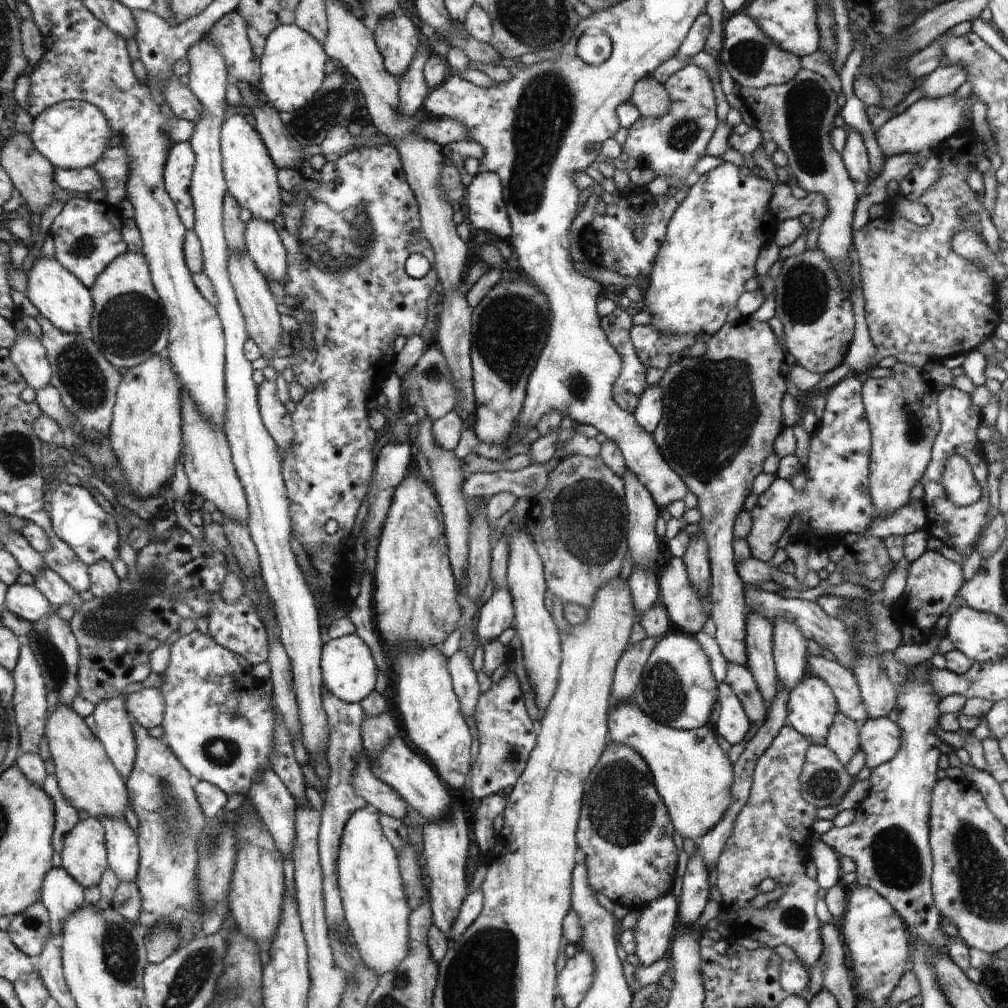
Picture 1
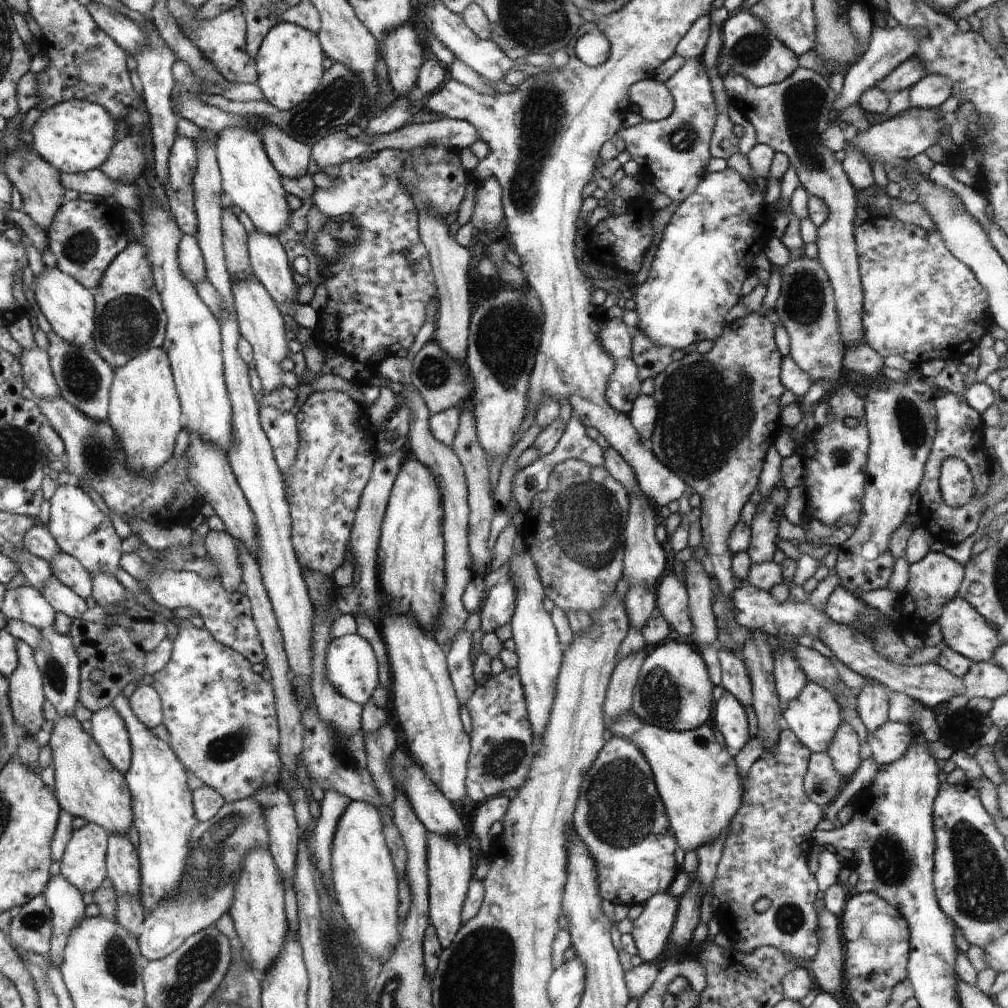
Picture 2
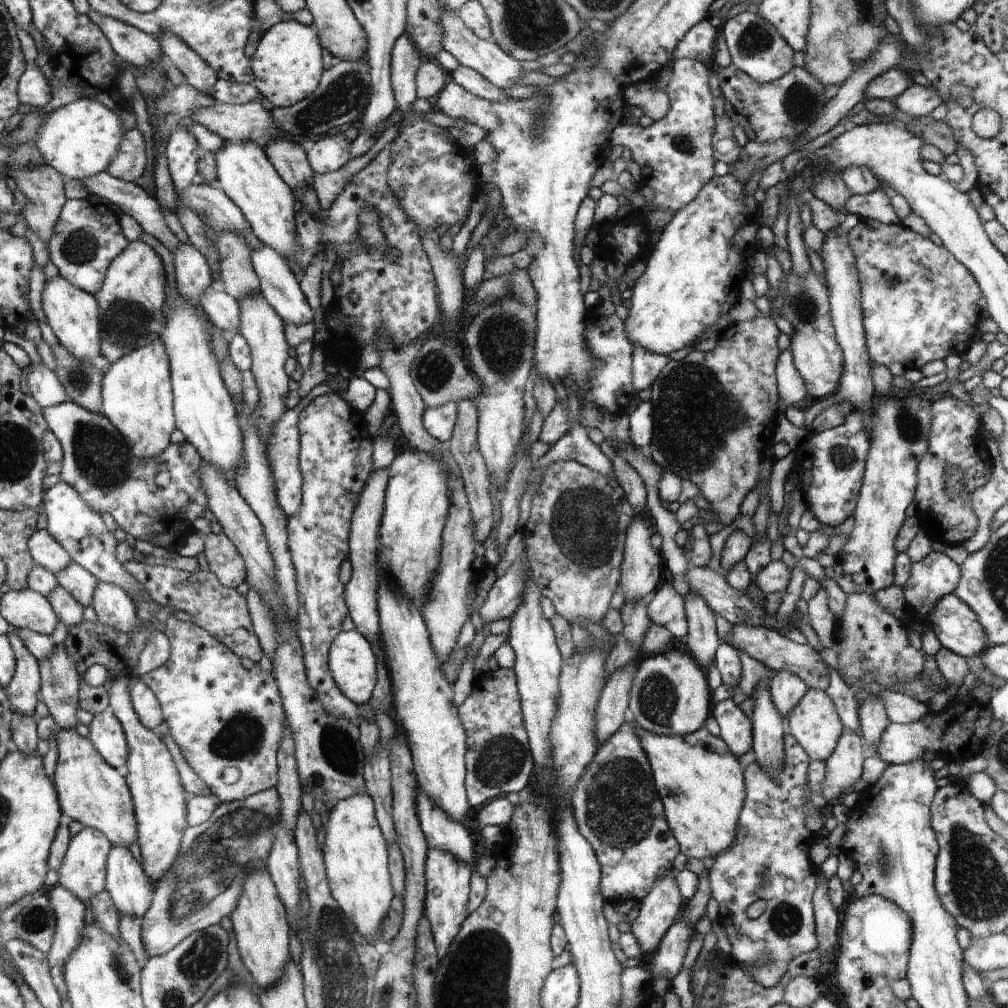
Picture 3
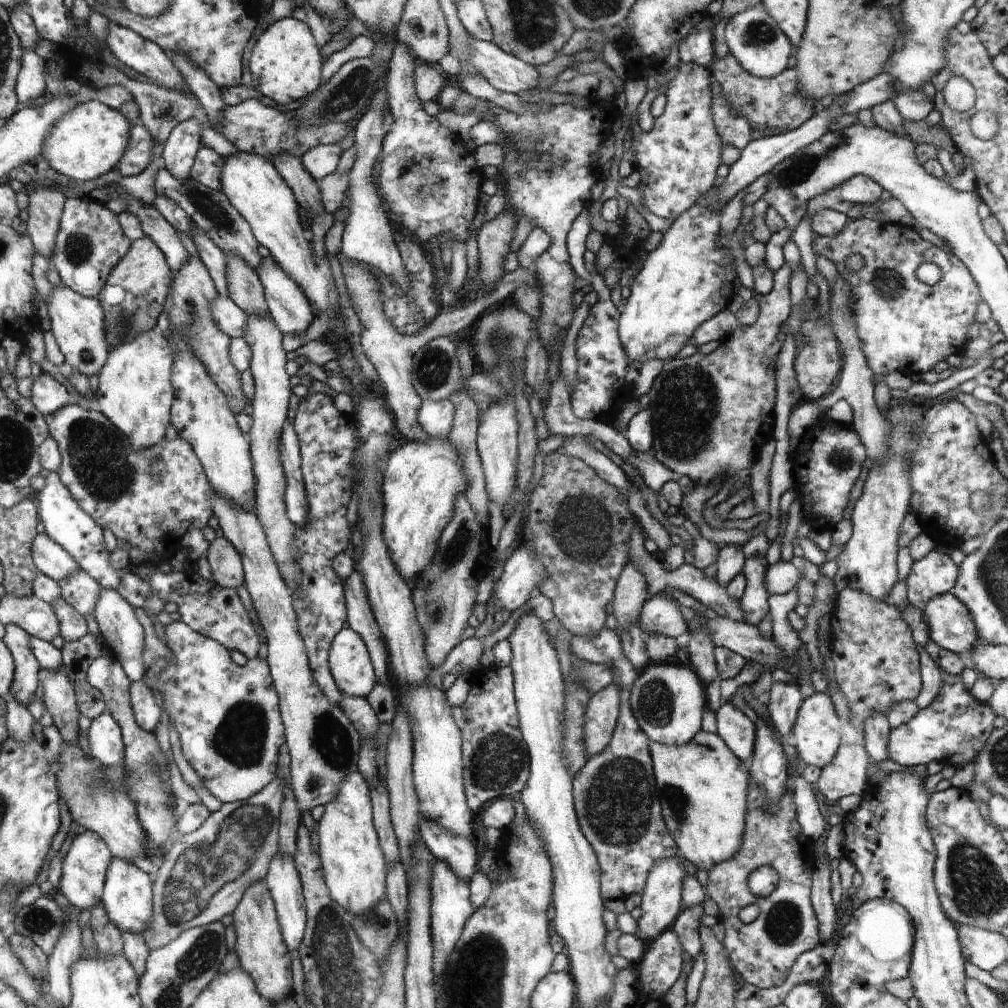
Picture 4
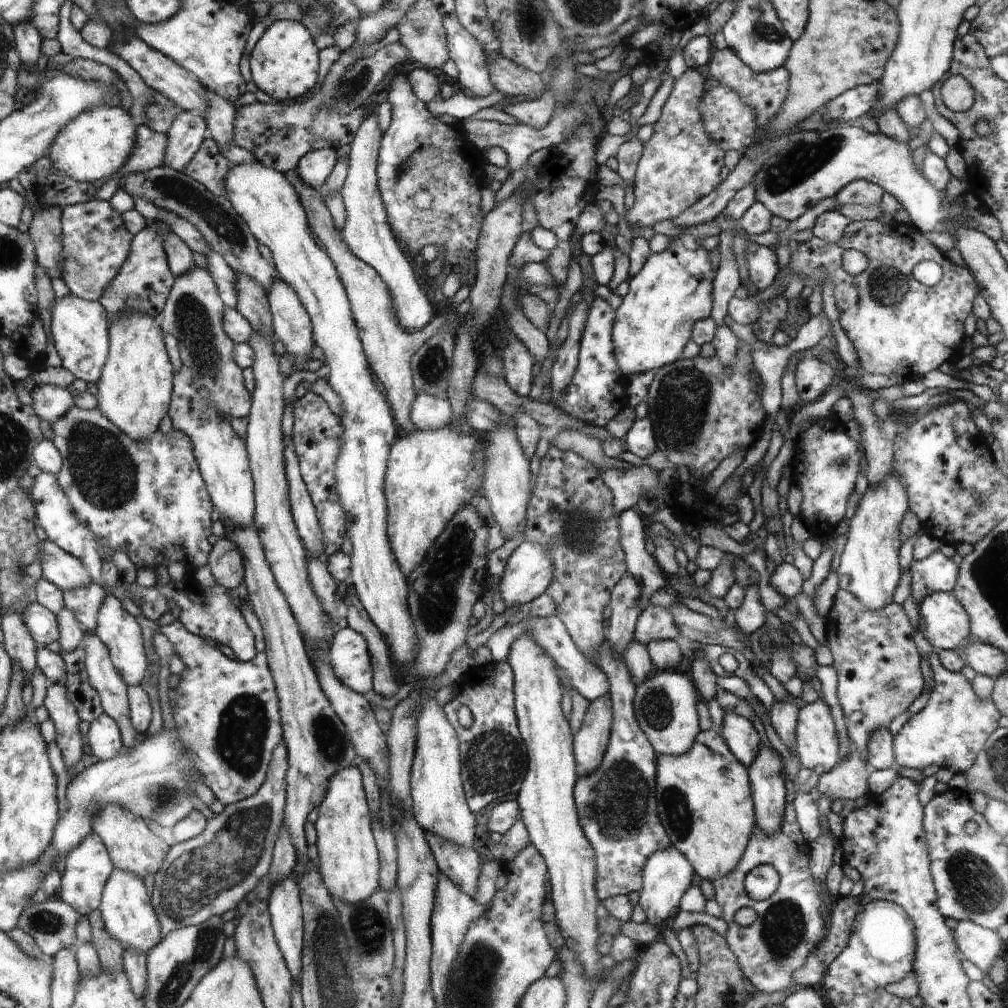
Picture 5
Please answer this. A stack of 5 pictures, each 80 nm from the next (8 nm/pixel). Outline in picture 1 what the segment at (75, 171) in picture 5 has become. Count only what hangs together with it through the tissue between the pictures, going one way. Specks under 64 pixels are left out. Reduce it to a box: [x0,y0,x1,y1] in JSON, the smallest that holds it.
[29,100,113,169]

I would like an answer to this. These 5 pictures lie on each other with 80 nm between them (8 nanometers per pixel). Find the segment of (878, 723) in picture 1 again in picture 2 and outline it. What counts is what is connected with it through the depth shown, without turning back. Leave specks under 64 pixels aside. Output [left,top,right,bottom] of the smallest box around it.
[867,721,918,765]

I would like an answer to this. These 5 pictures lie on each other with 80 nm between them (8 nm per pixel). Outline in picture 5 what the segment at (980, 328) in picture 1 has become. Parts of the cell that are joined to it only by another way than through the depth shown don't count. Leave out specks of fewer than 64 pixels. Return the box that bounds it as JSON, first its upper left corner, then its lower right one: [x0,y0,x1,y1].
[727,219,979,381]

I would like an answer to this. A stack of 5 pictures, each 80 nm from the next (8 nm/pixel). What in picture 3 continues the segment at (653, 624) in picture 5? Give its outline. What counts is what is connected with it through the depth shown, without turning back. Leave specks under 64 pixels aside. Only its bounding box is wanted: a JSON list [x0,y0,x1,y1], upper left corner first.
[647,579,690,640]

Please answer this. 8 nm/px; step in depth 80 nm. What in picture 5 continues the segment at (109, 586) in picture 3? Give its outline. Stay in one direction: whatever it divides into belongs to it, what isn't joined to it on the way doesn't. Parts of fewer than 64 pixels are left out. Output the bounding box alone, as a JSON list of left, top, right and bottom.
[95,595,148,688]

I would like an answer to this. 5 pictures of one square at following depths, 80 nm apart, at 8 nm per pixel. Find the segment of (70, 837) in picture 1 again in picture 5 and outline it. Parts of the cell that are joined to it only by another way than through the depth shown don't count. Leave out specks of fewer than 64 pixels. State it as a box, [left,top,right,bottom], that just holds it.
[57,831,116,915]

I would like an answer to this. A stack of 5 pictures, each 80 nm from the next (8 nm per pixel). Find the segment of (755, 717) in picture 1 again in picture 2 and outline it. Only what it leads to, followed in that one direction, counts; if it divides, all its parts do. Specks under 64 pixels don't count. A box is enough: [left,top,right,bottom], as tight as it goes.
[718,646,753,706]

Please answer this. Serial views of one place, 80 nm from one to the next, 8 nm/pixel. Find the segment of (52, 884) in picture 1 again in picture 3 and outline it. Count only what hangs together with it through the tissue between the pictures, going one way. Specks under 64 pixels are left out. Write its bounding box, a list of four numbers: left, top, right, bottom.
[45,883,84,998]

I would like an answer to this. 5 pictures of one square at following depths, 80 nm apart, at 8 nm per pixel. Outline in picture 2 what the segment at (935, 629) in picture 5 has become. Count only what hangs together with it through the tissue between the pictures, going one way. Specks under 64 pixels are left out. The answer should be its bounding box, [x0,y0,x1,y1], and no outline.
[938,596,1004,663]

